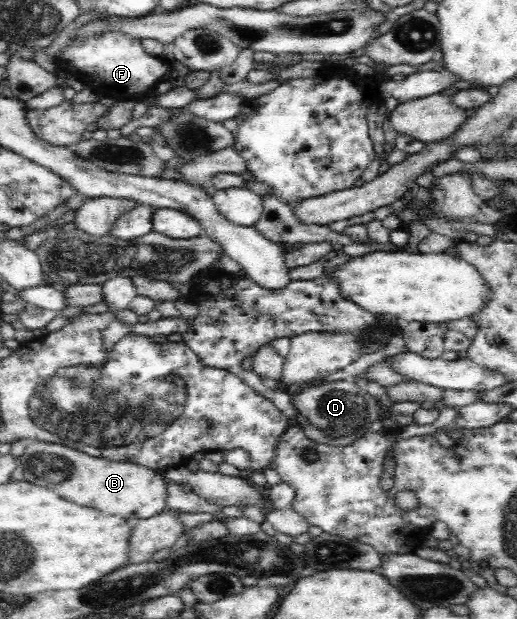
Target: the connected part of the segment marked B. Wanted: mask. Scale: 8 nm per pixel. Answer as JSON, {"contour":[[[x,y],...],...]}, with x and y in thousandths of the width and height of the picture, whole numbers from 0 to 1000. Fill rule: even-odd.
{"contour":[[[64,712],[48,732],[35,740],[44,756],[46,775],[72,785],[95,785],[95,792],[149,811],[153,817],[180,817],[199,830],[234,830],[238,837],[292,837],[323,817],[323,779],[315,766],[288,754],[248,745],[215,745],[203,740],[180,740],[155,729],[118,717]],[[122,766],[122,775],[99,779],[103,769]]]}

